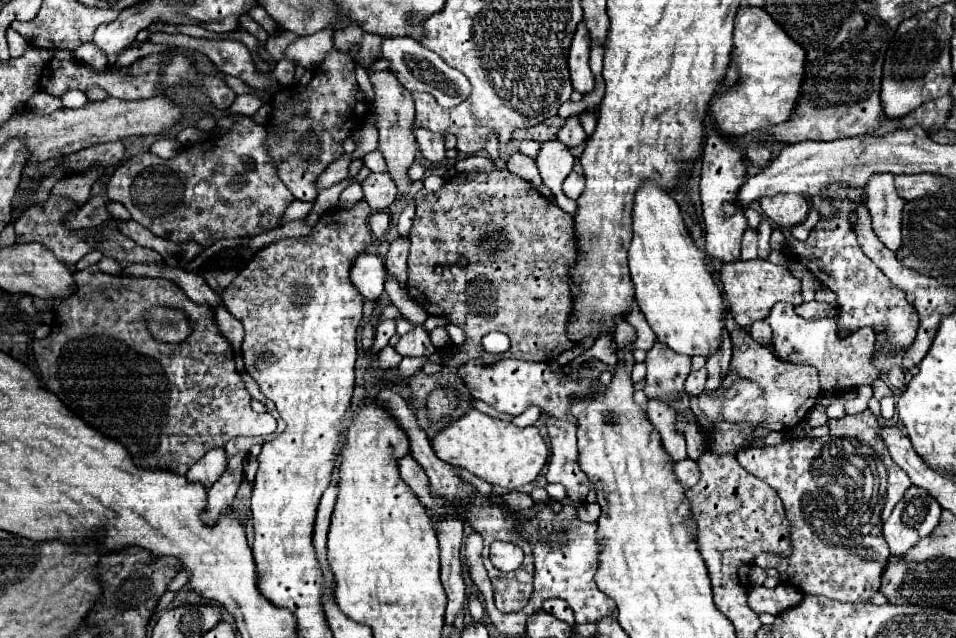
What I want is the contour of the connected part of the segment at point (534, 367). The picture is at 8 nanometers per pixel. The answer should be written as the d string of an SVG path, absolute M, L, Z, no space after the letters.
M499 359L495 365L479 365L479 361L469 361L467 365L459 367L459 377L467 385L473 399L481 399L487 405L495 407L497 411L509 415L521 415L527 407L537 405L541 411L549 413L551 417L563 419L571 407L575 397L585 397L593 383L597 381L599 373L607 371L609 367L599 361L589 361L589 367L581 367L579 371L569 371L569 377L559 377L549 369L547 363L533 363L533 361L519 361L519 359Z

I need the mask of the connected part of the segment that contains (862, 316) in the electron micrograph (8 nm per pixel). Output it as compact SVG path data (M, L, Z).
M825 185L821 189L823 197L831 197L831 205L835 205L835 217L827 221L819 221L815 229L811 231L807 241L797 241L789 239L787 247L791 253L803 263L823 287L829 287L837 295L837 305L841 311L839 325L855 331L865 325L877 325L885 323L885 339L887 339L887 349L891 353L899 353L909 349L911 341L915 339L919 317L913 309L913 305L907 303L905 293L891 285L891 281L883 275L881 269L875 267L875 263L863 255L859 249L859 243L855 239L855 205L865 203L865 193L863 189L847 189L847 185Z

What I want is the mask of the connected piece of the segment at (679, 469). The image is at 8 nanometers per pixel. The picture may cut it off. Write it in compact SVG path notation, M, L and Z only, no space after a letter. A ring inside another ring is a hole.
M683 459L683 461L677 461L675 463L675 475L677 479L687 485L687 487L693 487L697 481L699 481L699 467L693 459Z

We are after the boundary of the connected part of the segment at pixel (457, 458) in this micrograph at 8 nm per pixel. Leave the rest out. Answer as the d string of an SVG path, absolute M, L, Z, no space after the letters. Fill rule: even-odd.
M477 409L467 411L461 419L439 431L431 439L431 447L441 461L467 469L503 491L519 489L525 483L535 481L549 457L549 449L537 427L517 427L509 421L493 419Z

